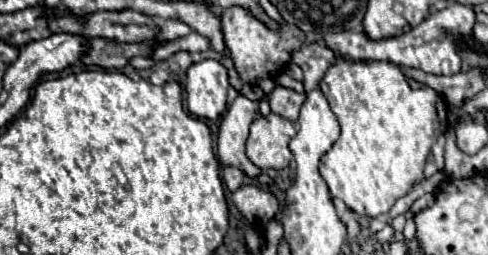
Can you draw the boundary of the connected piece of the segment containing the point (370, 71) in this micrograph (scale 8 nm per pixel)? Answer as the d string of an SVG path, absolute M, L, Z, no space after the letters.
M338 55L336 63L320 81L320 89L330 101L334 115L342 127L340 139L320 161L320 175L324 177L330 195L346 203L348 209L362 217L378 217L404 197L420 179L424 179L424 165L434 141L448 129L448 107L444 99L430 87L410 89L408 79L398 65L388 61L356 63Z

